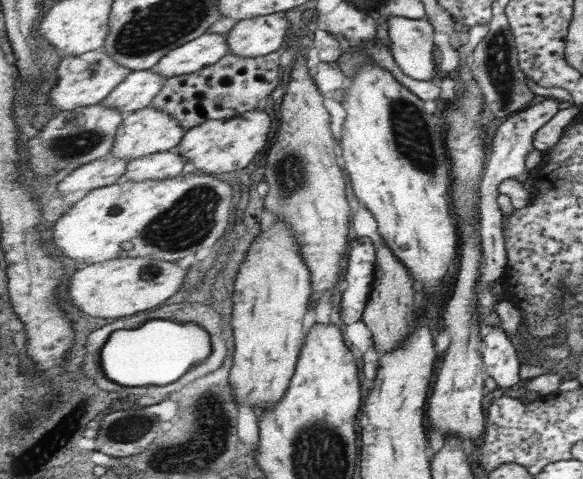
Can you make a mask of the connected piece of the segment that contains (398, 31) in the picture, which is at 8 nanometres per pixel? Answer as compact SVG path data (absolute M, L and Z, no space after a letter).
M389 17L386 22L391 53L399 68L409 78L436 82L436 30L429 19Z

